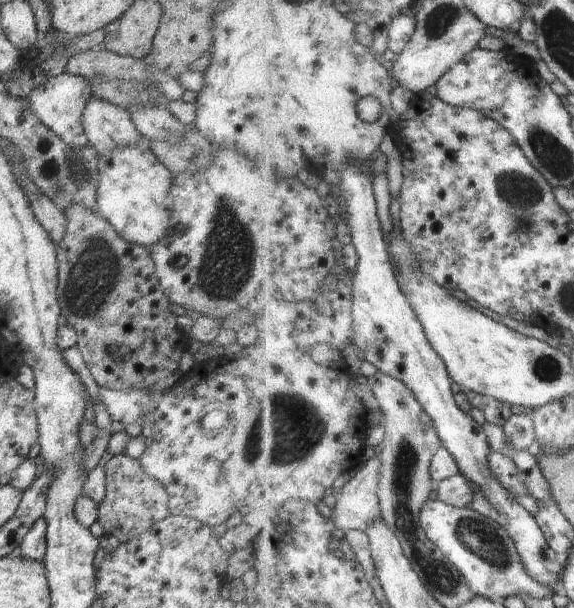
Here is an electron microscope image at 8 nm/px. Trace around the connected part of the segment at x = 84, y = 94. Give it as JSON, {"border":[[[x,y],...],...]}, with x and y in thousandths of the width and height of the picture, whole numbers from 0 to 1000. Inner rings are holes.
{"border":[[[117,117],[85,128],[77,138],[66,140],[54,153],[44,160],[49,169],[51,183],[92,219],[98,219],[117,238],[138,240],[139,243],[153,240],[153,229],[143,204],[143,189],[152,168],[162,163],[162,150],[157,137],[145,125],[120,122]]]}

